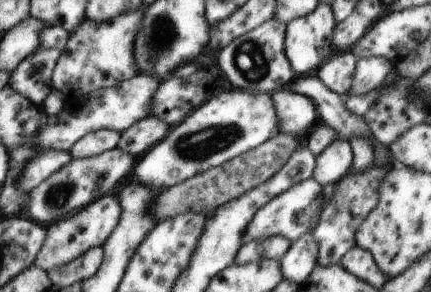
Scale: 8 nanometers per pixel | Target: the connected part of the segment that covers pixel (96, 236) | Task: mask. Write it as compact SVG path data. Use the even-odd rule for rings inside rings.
M105 195L67 218L44 226L47 230L47 240L41 248L41 252L36 256L36 265L45 272L49 272L51 269L58 269L69 264L72 260L85 254L90 248L102 247L109 235L115 230L121 212L117 196Z

